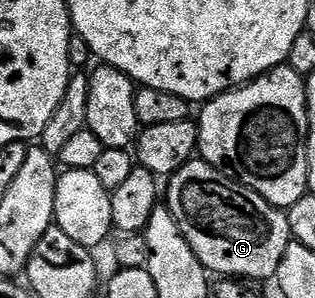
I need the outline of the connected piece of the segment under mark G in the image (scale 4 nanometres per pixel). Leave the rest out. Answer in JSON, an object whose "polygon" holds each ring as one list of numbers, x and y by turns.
{"polygon":[[201,161,185,163,175,175,169,176,167,183,170,184,164,187,165,206,169,207,172,217,176,217,180,233,184,233,188,245,192,245,196,257,206,266,207,272,215,276,218,274,218,277,237,277,242,281,273,280,277,276,280,261,292,241,289,216,281,208,274,207,264,197,260,197,260,193,242,186,229,174]]}

